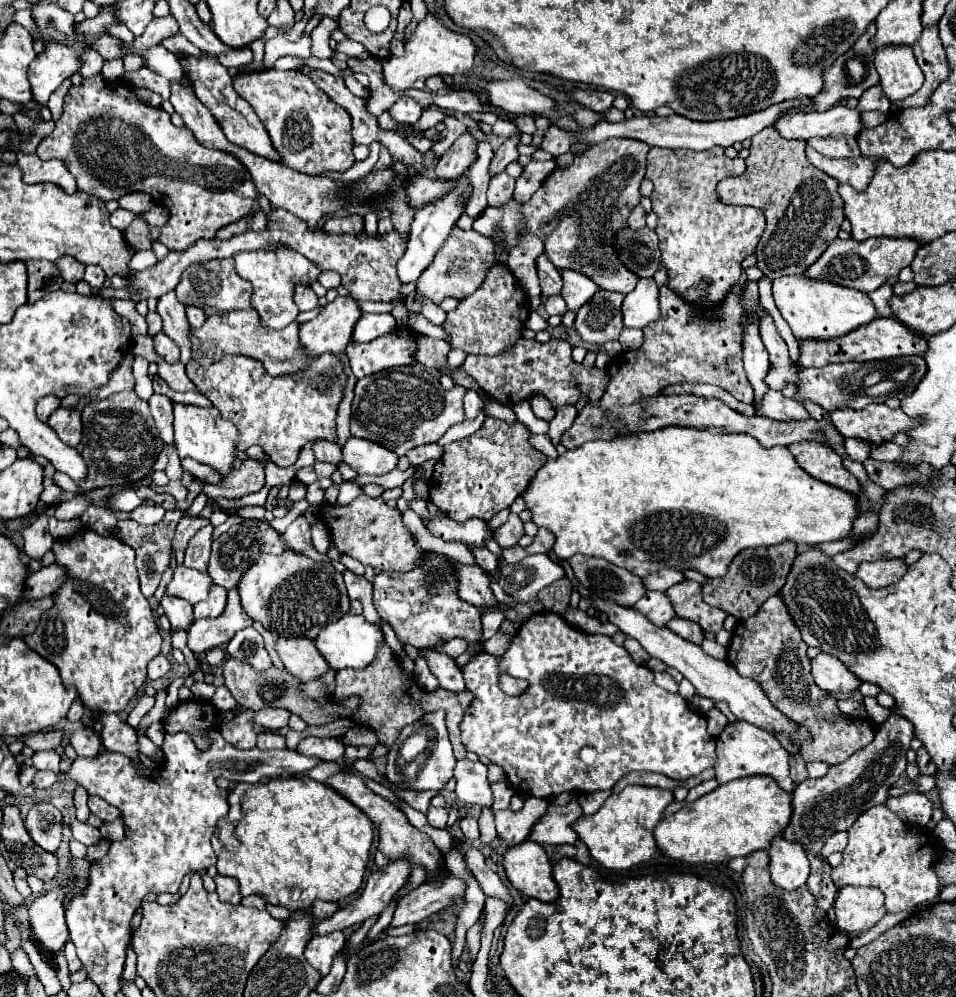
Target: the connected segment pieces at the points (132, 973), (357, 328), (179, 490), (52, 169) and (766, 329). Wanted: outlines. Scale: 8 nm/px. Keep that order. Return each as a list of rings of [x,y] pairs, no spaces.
[[[128,946],[128,956],[126,956],[126,968],[122,974],[122,980],[134,980],[136,978],[136,954],[132,950],[132,946]]]
[[[362,314],[360,320],[354,324],[352,340],[370,342],[392,332],[392,328],[396,328],[396,320],[392,314]]]
[[[178,480],[168,482],[166,486],[156,486],[154,482],[148,482],[148,486],[150,486],[154,492],[158,492],[158,494],[170,494],[170,496],[174,496],[176,500],[186,498],[186,488],[184,488],[184,486],[182,486]]]
[[[18,148],[16,150],[16,166],[22,170],[24,184],[52,182],[52,184],[60,186],[66,194],[74,194],[78,190],[74,176],[68,172],[68,168],[64,168],[64,164],[60,160],[42,162],[36,154],[26,154]]]
[[[770,314],[760,316],[758,330],[760,330],[760,338],[762,338],[762,342],[764,342],[764,346],[768,348],[768,354],[770,354],[770,370],[764,378],[766,386],[772,388],[772,390],[780,390],[786,382],[796,384],[800,366],[790,362],[788,346],[780,338],[780,334],[776,332],[776,326],[774,326]]]

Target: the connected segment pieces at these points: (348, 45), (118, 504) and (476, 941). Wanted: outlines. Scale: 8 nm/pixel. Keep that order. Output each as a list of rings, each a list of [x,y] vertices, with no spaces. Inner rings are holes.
[[[343,40],[337,43],[336,52],[341,52],[346,54],[346,56],[352,56],[352,58],[364,58],[364,56],[370,56],[366,52],[364,46],[360,46],[359,42],[352,42],[352,40]]]
[[[132,490],[119,491],[109,498],[108,504],[114,510],[123,510],[126,512],[131,512],[143,504],[147,506],[155,505],[151,500],[144,502]]]
[[[476,922],[466,933],[466,944],[469,949],[471,964],[475,961],[476,955],[480,949],[480,931],[481,926]]]

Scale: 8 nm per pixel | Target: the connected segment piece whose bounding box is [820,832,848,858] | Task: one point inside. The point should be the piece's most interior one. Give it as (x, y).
(837, 842)

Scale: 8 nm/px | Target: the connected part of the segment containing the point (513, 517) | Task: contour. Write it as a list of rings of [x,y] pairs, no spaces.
[[[510,514],[508,520],[498,530],[494,530],[494,540],[498,542],[498,546],[502,550],[516,546],[520,536],[524,536],[524,526],[522,526],[522,520],[518,518],[518,514]]]

